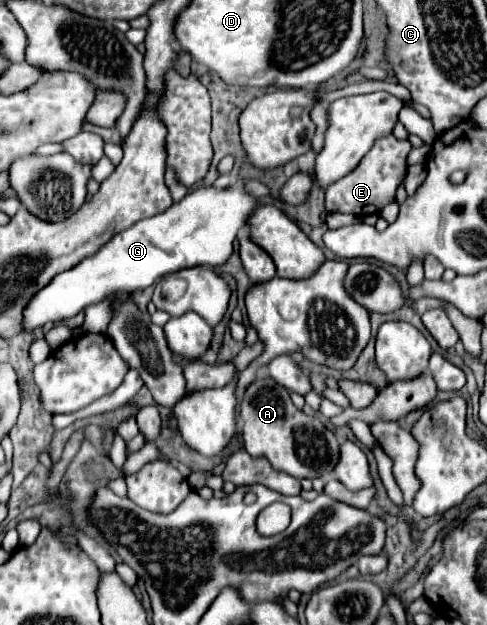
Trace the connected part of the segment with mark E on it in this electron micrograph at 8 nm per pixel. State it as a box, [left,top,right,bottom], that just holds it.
[326,136,412,218]

